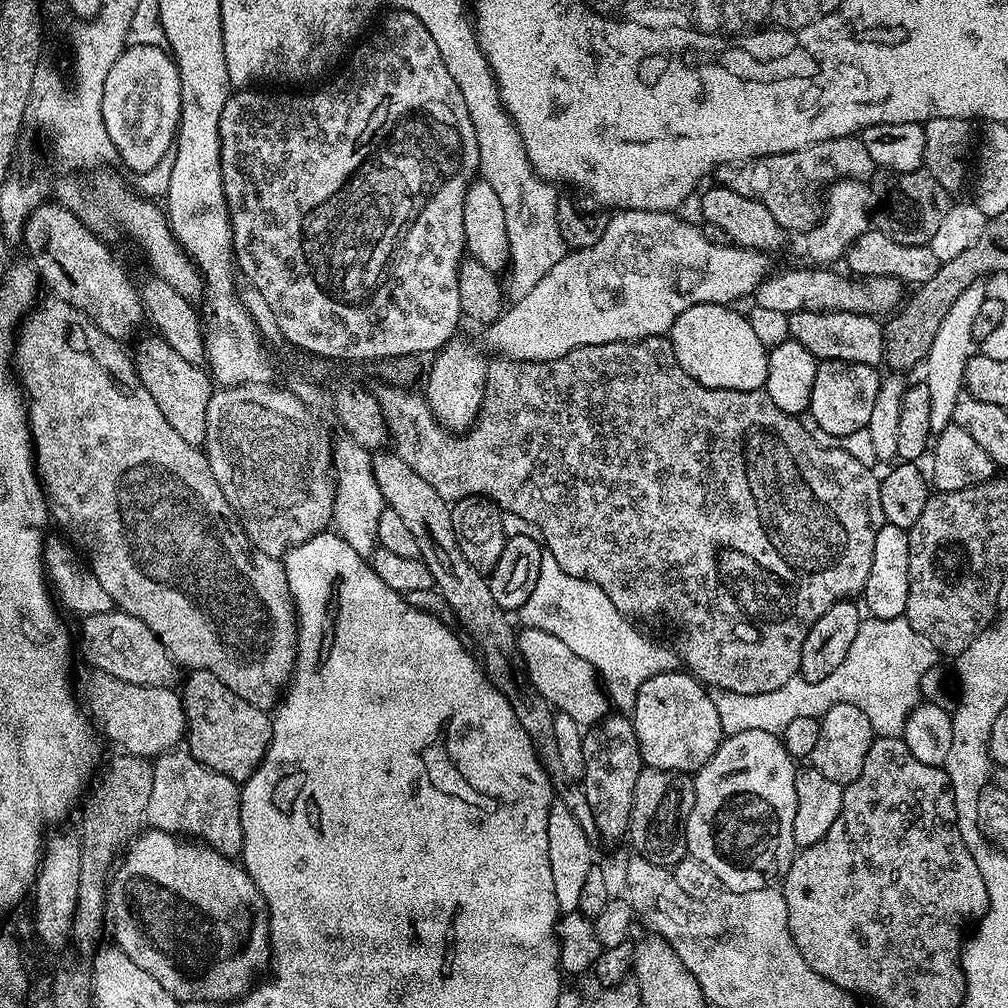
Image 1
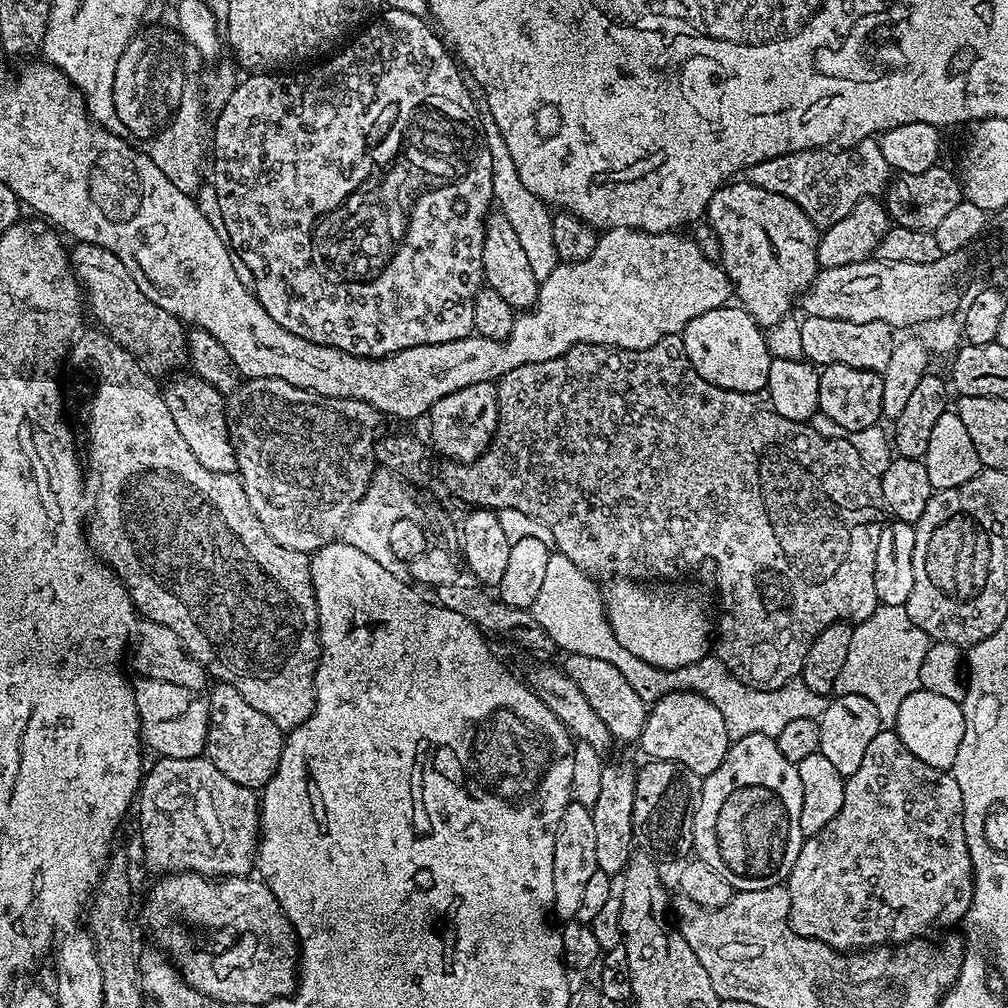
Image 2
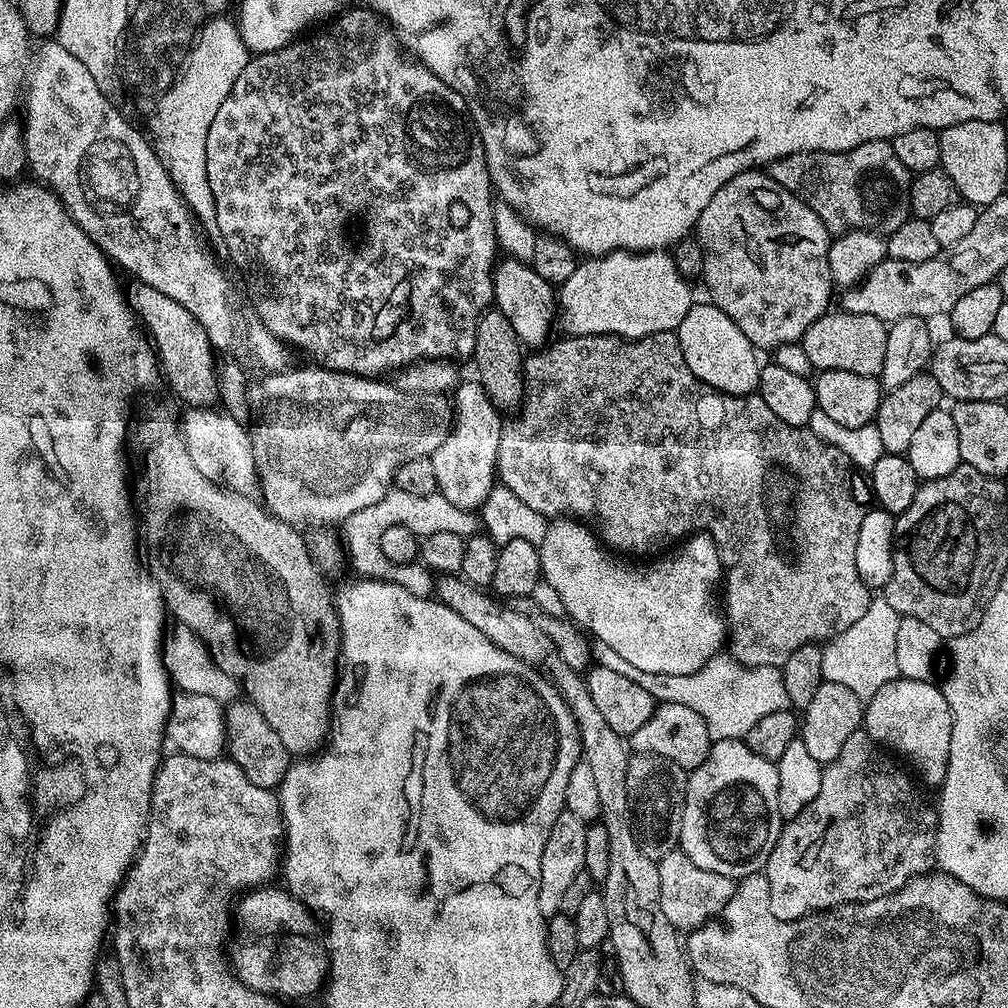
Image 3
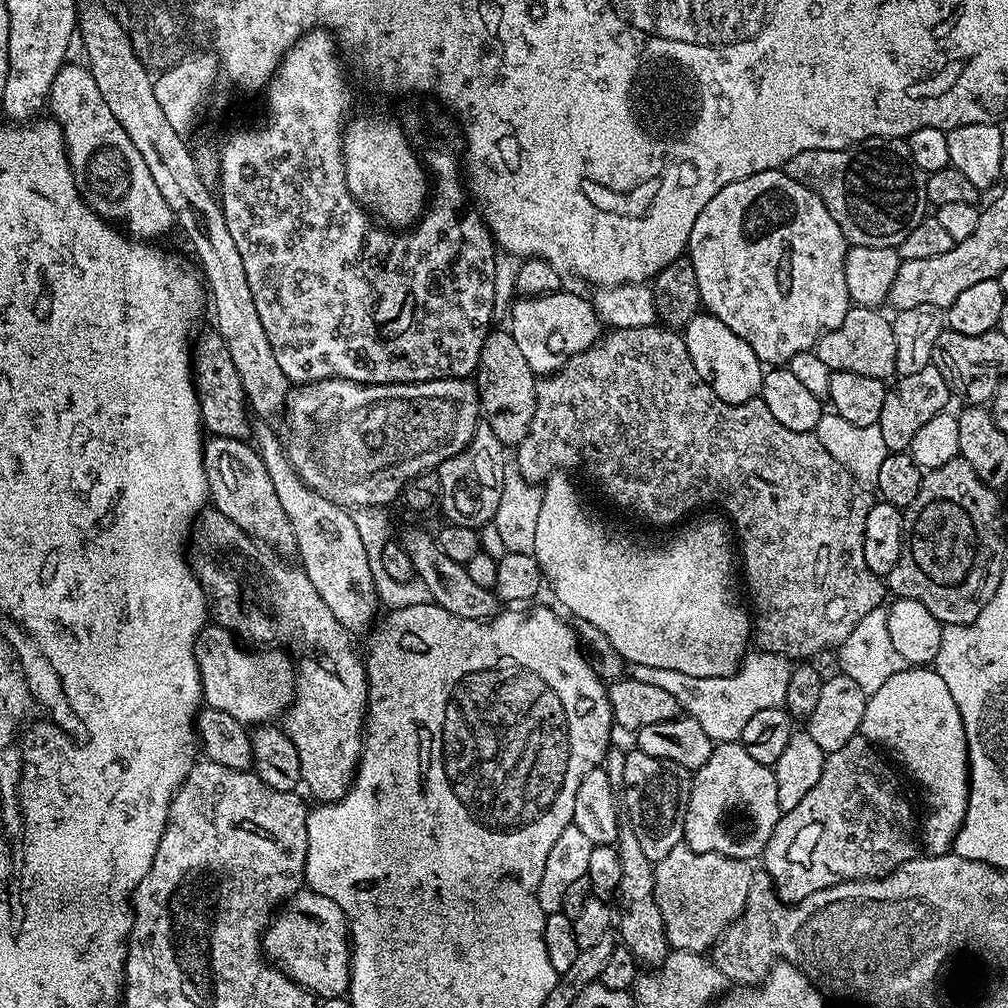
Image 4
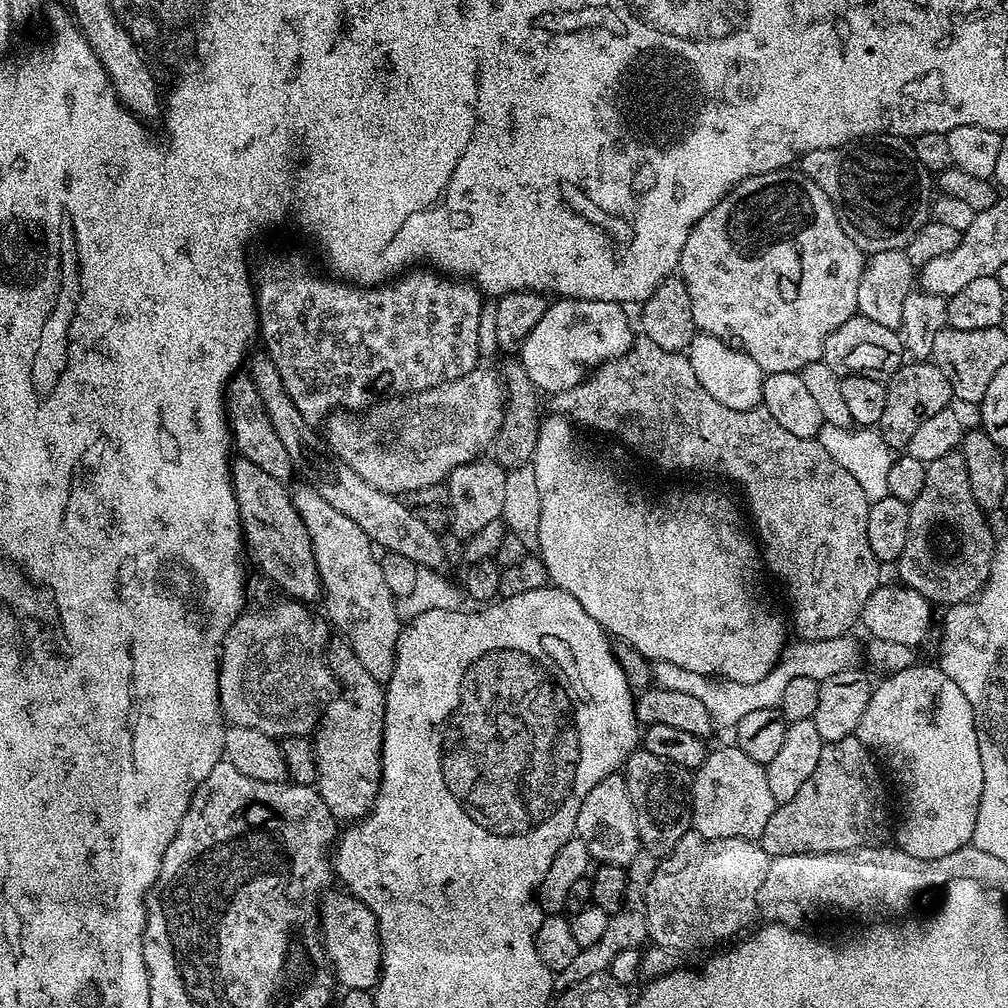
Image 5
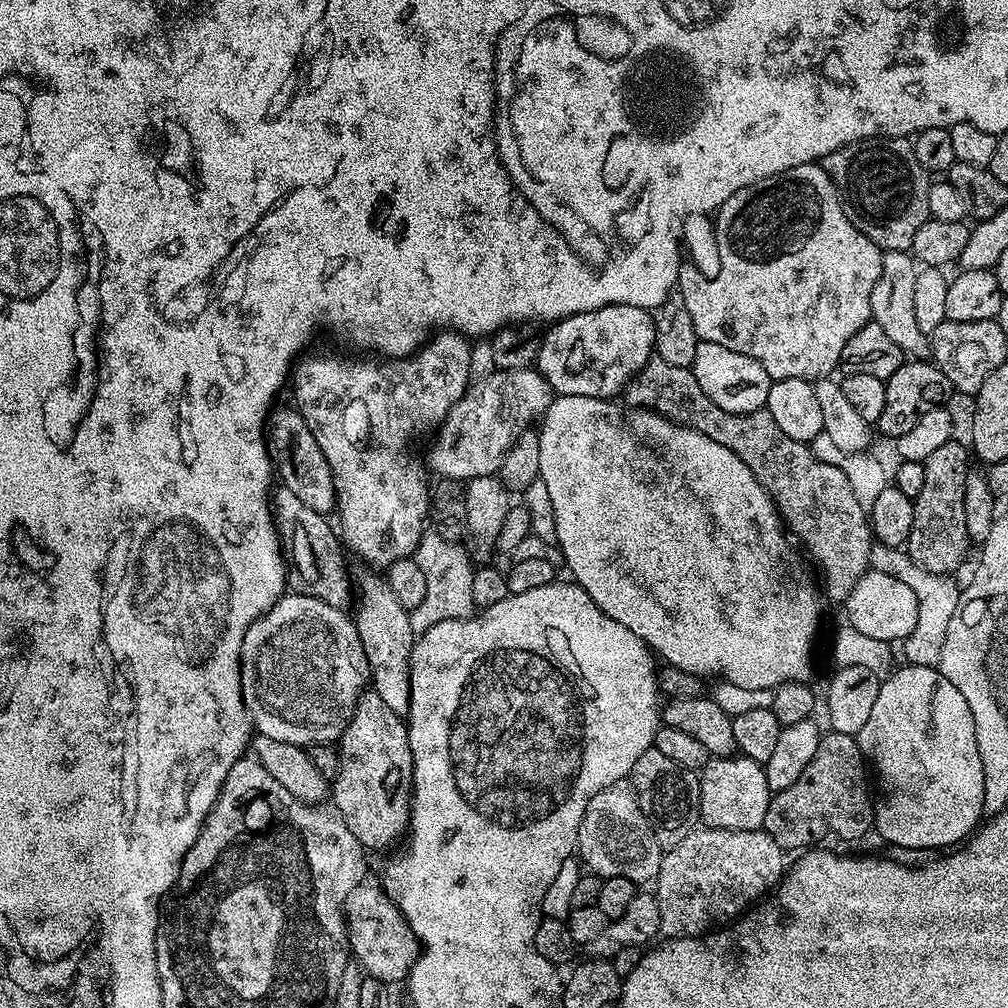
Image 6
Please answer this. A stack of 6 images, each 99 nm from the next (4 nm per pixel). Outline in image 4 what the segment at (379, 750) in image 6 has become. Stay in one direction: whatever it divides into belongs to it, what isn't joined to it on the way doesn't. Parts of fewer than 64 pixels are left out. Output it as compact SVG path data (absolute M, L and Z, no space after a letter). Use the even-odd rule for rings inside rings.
M208 510L195 521L196 532L196 564L194 560L194 572L198 577L205 593L210 597L210 616L215 623L221 624L222 627L231 630L241 641L244 640L292 640L291 651L294 653L294 667L296 669L296 695L292 698L292 704L288 711L282 717L282 727L284 733L290 738L290 742L296 747L298 762L300 763L300 779L303 787L308 787L307 795L313 796L313 801L333 804L335 800L340 800L348 792L349 786L352 785L352 779L356 777L356 767L360 764L360 752L364 749L364 725L366 723L366 713L368 711L368 673L366 671L365 661L358 653L352 649L353 637L349 631L334 618L334 614L317 590L314 590L313 583L307 578L303 569L287 559L281 558L277 553L269 550L265 545L257 542L253 537L240 529L230 518L226 518L218 511Z

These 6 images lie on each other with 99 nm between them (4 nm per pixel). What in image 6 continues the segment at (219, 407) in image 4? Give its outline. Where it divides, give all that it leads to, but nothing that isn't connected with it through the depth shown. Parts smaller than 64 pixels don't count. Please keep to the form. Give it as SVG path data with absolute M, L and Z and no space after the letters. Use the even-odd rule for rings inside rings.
M277 407L271 413L266 424L266 443L268 445L268 458L272 460L272 466L279 483L290 494L295 494L301 502L306 502L310 510L331 513L336 503L336 480L332 477L330 466L318 450L318 442L314 442L314 434L306 426L306 422L295 407Z

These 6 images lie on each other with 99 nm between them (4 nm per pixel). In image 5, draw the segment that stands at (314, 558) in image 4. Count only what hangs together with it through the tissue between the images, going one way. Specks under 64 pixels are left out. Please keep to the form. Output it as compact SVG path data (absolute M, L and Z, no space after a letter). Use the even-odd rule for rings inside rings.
M304 482L292 493L295 509L307 526L311 545L314 546L315 565L318 566L329 623L342 632L340 634L354 650L358 662L370 670L373 678L387 682L394 674L402 621L397 614L396 597L383 577L372 541L356 522L339 513L311 484Z

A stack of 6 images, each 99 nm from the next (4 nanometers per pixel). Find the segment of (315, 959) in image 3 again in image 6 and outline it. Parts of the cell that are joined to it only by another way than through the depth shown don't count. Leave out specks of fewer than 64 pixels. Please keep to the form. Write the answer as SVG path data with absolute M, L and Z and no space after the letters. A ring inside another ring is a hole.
M365 882L350 892L344 903L344 918L348 922L348 947L355 963L371 979L385 986L407 981L408 971L420 955L420 942L410 930L406 918L379 883Z

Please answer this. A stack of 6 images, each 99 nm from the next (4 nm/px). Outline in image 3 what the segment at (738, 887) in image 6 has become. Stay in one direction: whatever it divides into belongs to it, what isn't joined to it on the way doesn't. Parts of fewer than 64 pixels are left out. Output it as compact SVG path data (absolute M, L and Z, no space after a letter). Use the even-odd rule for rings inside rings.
M682 851L666 854L658 861L658 867L660 909L677 930L701 928L707 920L719 916L732 896L733 877L704 870L702 866L694 866L694 862L690 862L690 858L686 858Z

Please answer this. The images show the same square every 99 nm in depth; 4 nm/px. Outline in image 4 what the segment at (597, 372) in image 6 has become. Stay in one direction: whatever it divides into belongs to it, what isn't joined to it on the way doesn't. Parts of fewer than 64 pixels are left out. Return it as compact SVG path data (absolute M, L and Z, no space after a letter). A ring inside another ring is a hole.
M561 290L559 292L549 292L546 296L520 298L517 301L517 304L512 308L510 331L514 342L518 342L518 347L521 348L522 354L526 358L526 363L530 365L530 370L536 373L537 377L543 378L552 375L574 354L578 354L582 350L590 350L590 346L594 346L596 341L601 339L602 321L596 312L596 307L593 306L587 295L584 297L579 296L576 292Z

